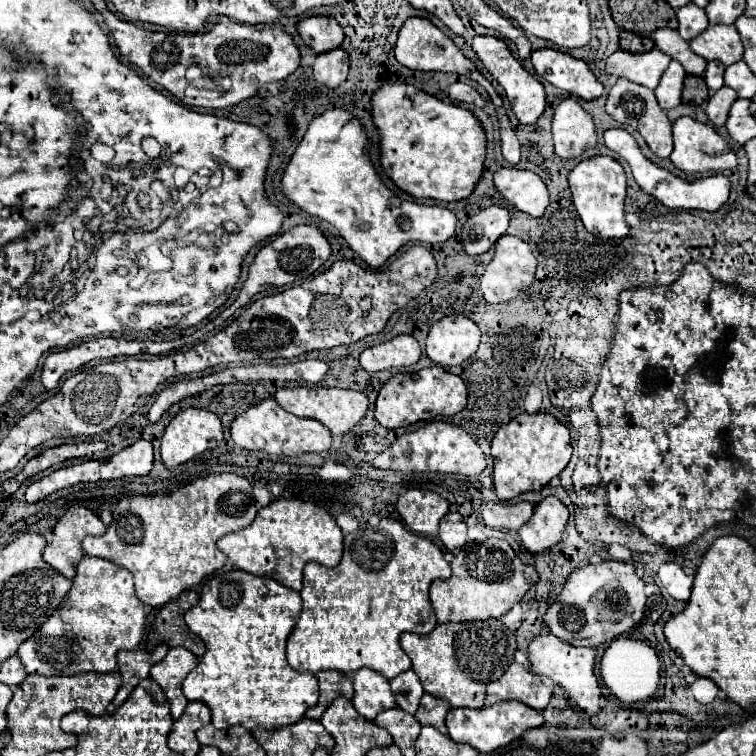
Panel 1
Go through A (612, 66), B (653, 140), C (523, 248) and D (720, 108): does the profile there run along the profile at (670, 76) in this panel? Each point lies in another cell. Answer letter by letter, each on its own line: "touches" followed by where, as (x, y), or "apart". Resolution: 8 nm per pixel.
A: touches (662, 74)
B: touches (657, 101)
C: apart
D: apart

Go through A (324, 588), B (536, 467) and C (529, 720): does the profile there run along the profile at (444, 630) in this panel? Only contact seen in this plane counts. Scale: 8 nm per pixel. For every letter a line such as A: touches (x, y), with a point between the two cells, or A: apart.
A: touches (416, 633)
B: apart
C: touches (469, 707)

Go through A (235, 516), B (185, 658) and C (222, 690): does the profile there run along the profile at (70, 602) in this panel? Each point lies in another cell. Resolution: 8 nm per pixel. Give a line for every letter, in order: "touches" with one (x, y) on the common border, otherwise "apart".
A: touches (125, 570)
B: apart
C: apart

